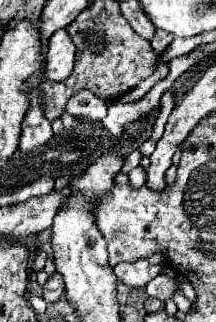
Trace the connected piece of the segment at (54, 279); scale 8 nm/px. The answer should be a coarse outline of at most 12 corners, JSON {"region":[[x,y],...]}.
{"region":[[53,272],[43,284],[47,304],[63,294],[63,278]]}

